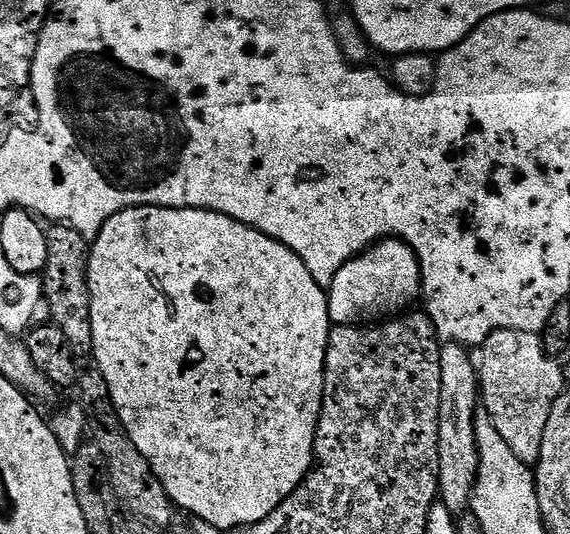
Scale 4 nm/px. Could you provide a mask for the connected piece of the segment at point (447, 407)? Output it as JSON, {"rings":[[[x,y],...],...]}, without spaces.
{"rings":[[[448,342],[442,346],[442,355],[440,356],[440,424],[438,425],[438,493],[440,495],[440,501],[452,511],[456,516],[461,515],[463,512],[470,510],[470,500],[474,496],[474,484],[478,481],[478,441],[476,440],[476,424],[474,423],[478,417],[480,417],[480,391],[478,389],[478,367],[476,365],[475,359],[472,357],[470,359],[471,351],[467,347],[459,346],[456,342]]]}

